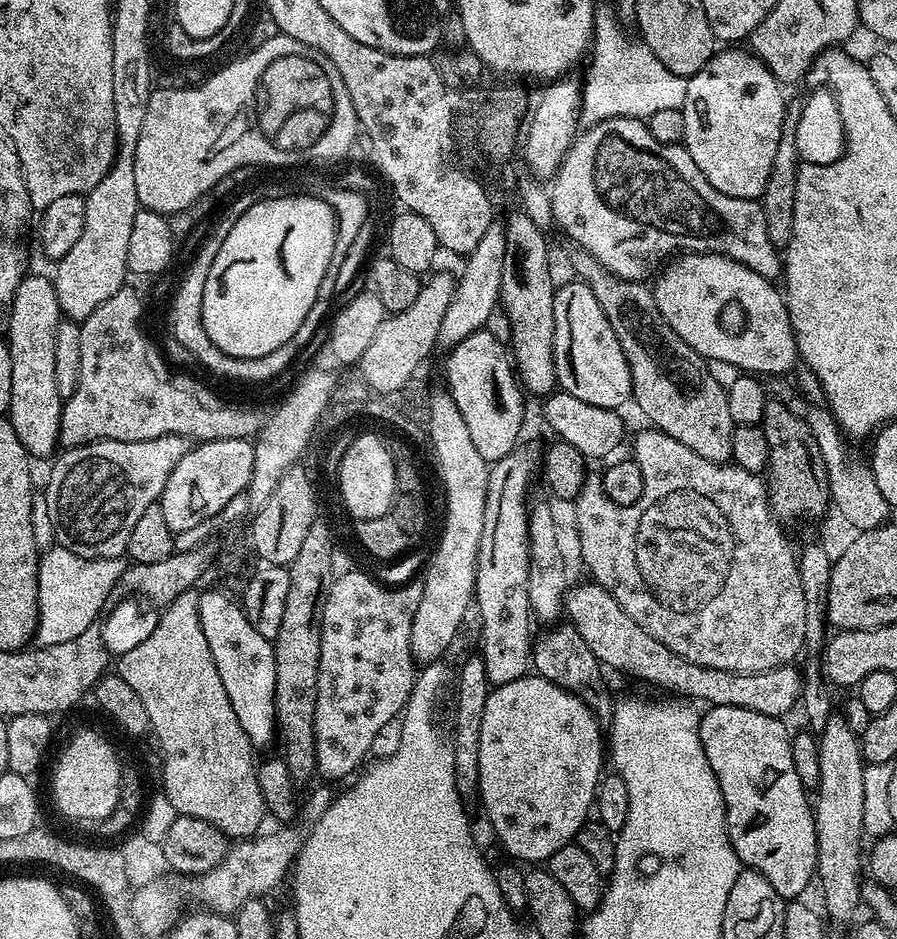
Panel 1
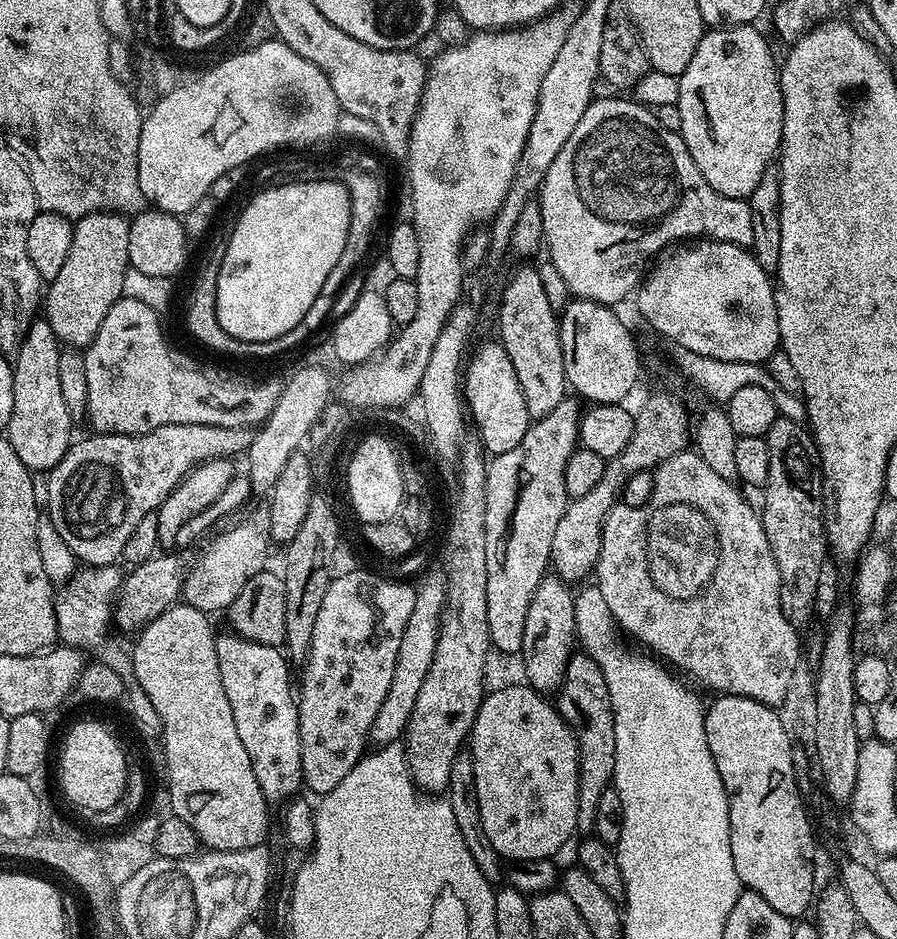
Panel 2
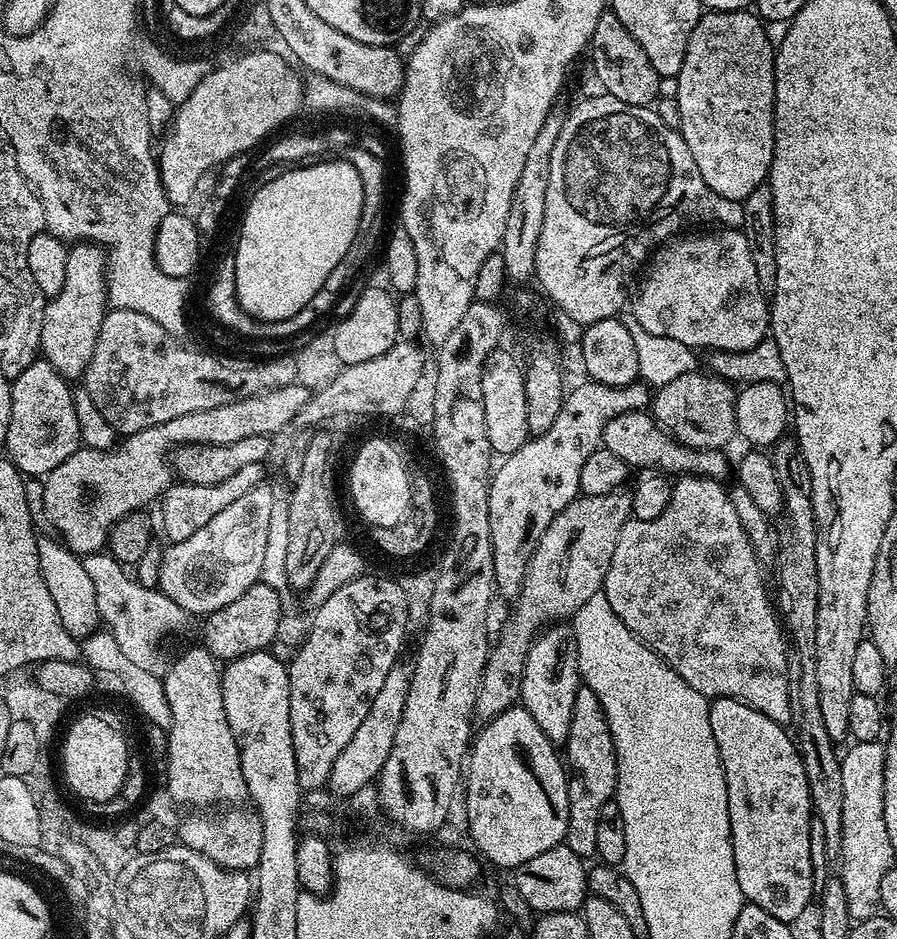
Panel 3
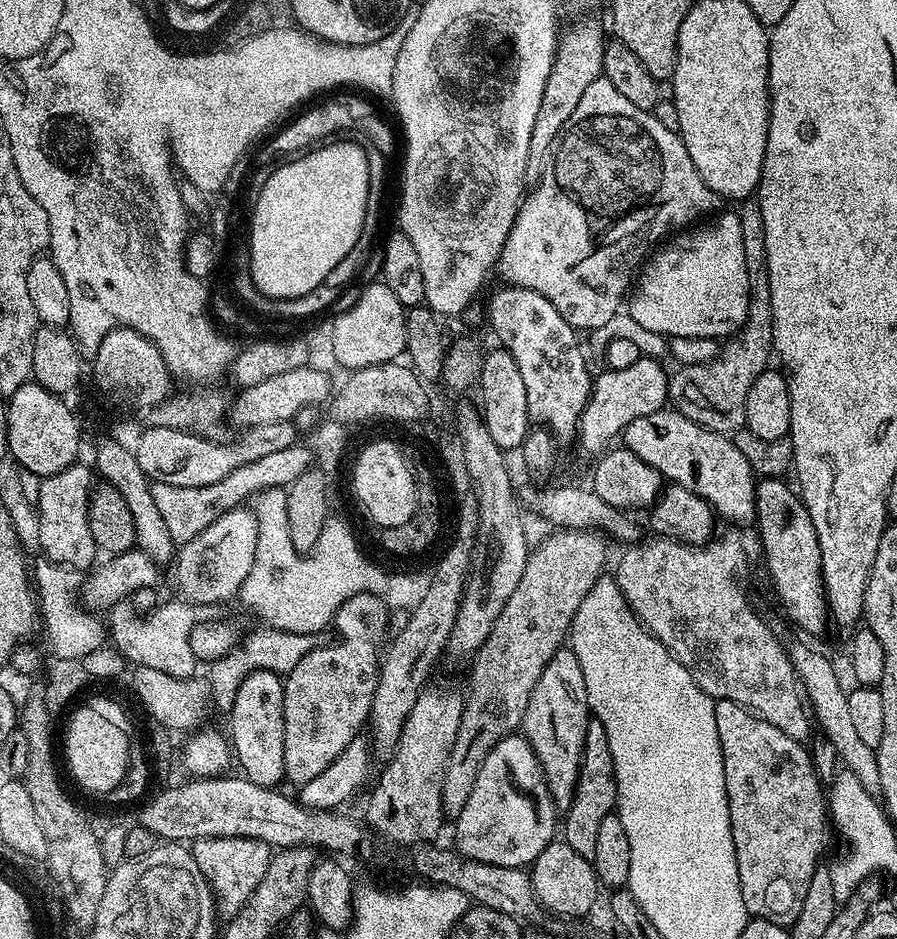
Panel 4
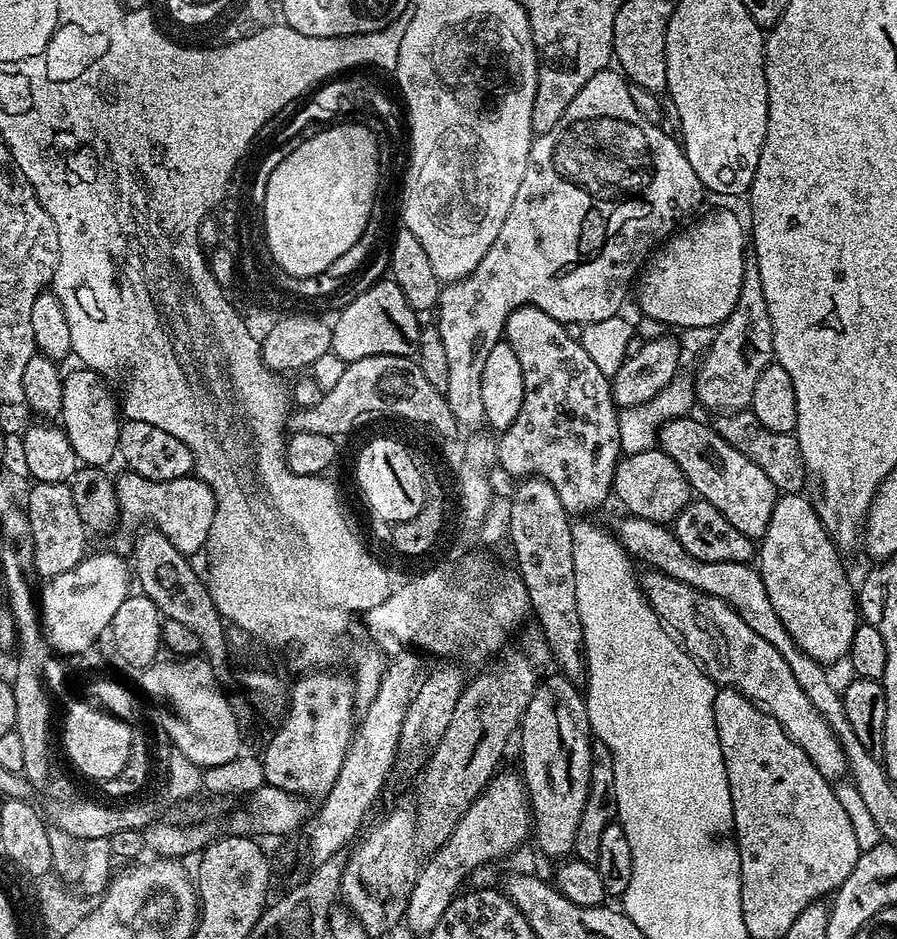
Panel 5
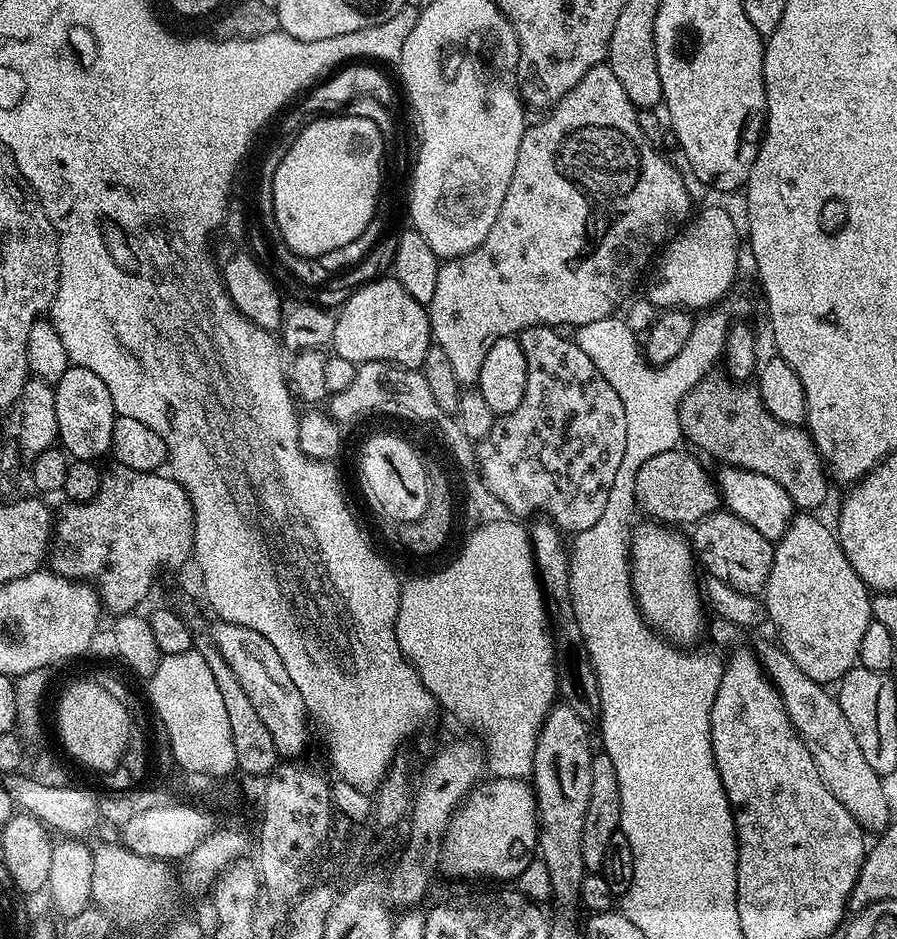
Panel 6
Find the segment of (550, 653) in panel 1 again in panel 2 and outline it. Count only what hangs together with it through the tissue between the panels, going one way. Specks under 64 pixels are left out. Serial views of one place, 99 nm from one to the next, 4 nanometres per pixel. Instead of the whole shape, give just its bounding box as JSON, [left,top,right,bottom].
[554,650,614,834]

